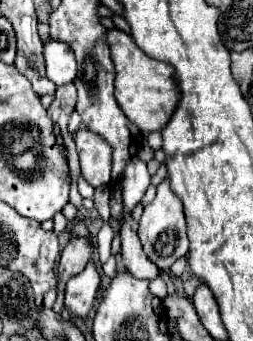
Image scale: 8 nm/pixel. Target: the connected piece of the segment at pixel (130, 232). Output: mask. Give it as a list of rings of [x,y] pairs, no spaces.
[[[133,217],[121,219],[119,231],[121,231],[121,239],[123,239],[121,259],[123,259],[123,265],[125,265],[127,273],[131,273],[137,279],[145,279],[145,281],[157,279],[161,273],[147,259],[147,255],[141,249],[141,243],[139,243],[139,237],[137,237],[137,221]]]

